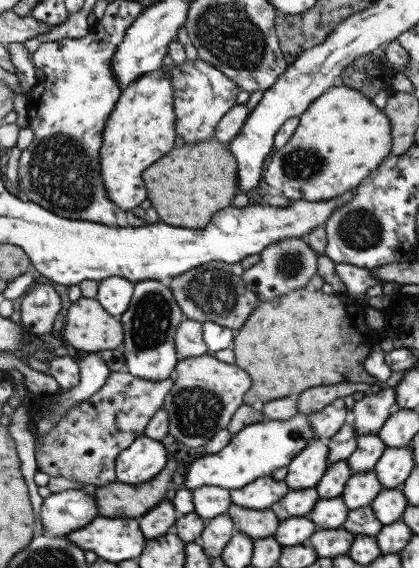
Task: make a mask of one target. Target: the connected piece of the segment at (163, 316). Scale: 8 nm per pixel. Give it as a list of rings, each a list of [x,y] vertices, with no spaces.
[[[144,280],[134,284],[129,307],[119,318],[123,326],[124,358],[128,373],[144,380],[171,378],[178,363],[175,332],[184,318],[166,282]]]

